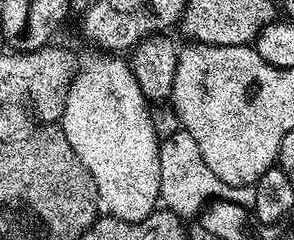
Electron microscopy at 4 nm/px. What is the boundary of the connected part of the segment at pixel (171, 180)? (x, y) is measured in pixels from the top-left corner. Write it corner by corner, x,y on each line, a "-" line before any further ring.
185,129
177,130
172,132
167,139
165,136
158,149
158,156
160,157
160,203
165,210
183,217
194,217
213,200
226,200
243,205
253,204
253,187
233,187
224,181
220,181
220,177
216,177
216,173
212,173
212,169
208,165
204,165
204,157
200,153
200,145
196,141
196,137
192,137
192,133
188,133

